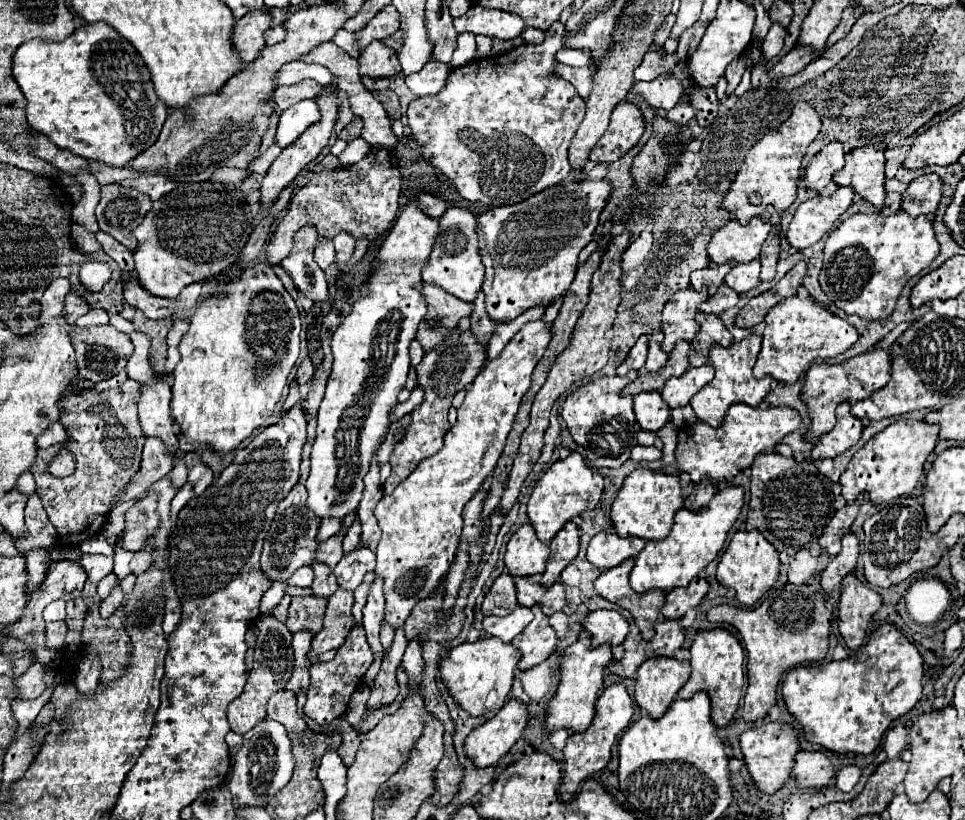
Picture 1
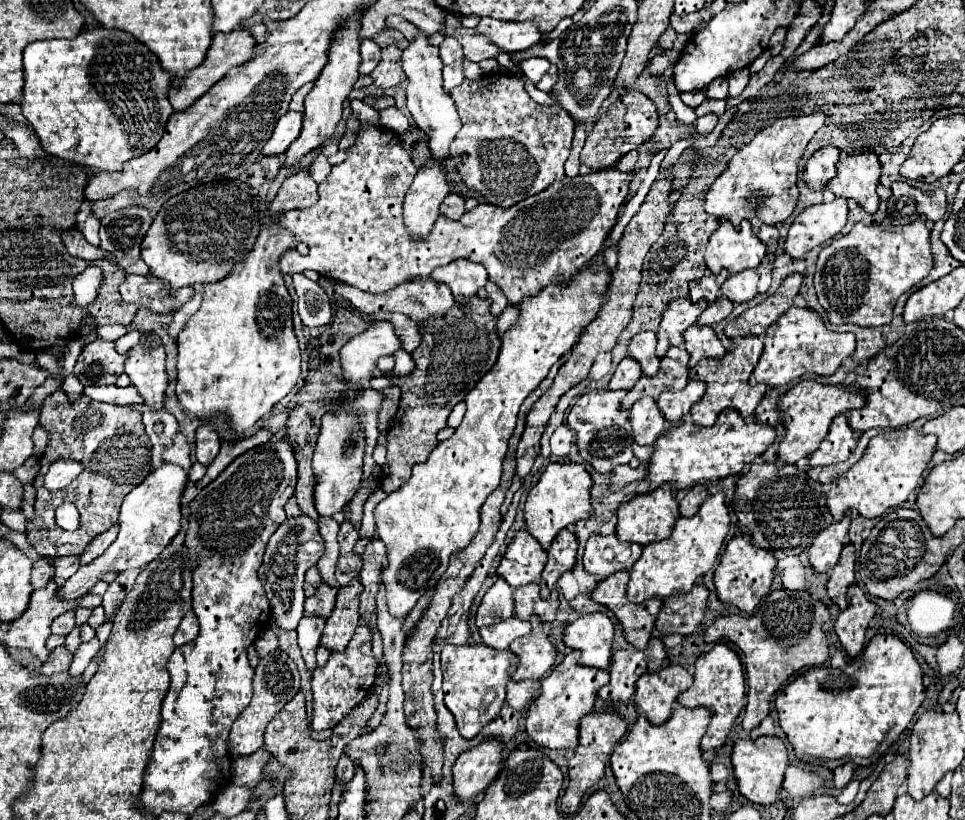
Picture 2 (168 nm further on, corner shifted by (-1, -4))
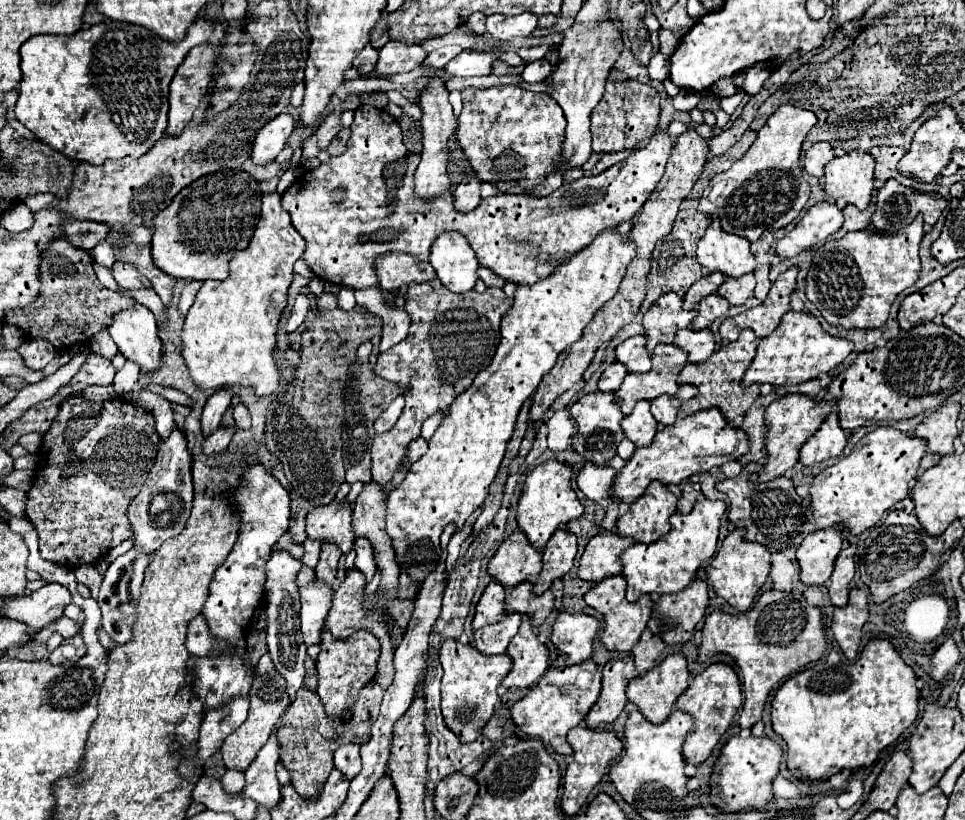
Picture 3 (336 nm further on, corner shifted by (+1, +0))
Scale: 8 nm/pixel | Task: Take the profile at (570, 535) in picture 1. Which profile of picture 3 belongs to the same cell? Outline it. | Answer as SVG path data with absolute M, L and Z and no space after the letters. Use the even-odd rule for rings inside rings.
M556 530L542 552L544 568L538 576L538 582L534 584L532 592L534 594L546 592L550 588L552 580L562 578L572 568L574 556L576 556L576 536L568 530Z

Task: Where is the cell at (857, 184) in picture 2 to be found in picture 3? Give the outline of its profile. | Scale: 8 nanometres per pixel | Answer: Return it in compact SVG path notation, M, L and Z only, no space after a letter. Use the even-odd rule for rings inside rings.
M850 152L844 154L842 158L834 158L826 164L824 168L824 190L830 198L834 200L844 200L848 204L858 206L860 210L866 210L872 200L872 190L874 190L874 158L868 152Z

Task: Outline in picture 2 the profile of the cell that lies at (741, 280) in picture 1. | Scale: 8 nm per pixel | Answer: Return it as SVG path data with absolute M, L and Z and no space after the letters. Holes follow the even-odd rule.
M746 270L746 272L738 272L738 274L732 274L720 288L720 292L736 302L736 304L742 304L742 302L750 302L758 292L756 292L756 284L758 284L758 274L756 270Z

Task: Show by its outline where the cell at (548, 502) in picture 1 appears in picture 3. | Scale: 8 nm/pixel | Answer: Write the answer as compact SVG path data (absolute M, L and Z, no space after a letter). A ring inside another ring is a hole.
M548 460L538 464L526 478L522 496L518 502L518 526L526 532L528 540L532 542L534 548L542 550L550 536L560 528L560 524L566 524L574 518L580 518L584 514L584 506L576 498L576 492L572 490L572 466L558 462L558 460Z

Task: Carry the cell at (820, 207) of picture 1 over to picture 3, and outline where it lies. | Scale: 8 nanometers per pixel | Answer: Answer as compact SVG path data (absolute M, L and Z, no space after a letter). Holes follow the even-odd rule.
M818 202L806 210L800 222L782 240L776 242L776 252L782 258L792 258L802 250L826 242L826 238L838 232L842 224L844 224L844 216L836 204Z

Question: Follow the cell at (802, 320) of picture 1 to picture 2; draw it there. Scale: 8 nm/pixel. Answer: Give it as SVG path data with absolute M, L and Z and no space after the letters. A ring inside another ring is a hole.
M792 306L780 320L776 320L764 334L764 352L760 356L758 366L750 376L750 384L764 382L768 386L782 386L802 378L806 372L818 376L832 376L842 358L850 356L856 348L854 334L838 334L830 332L820 314L810 308Z

